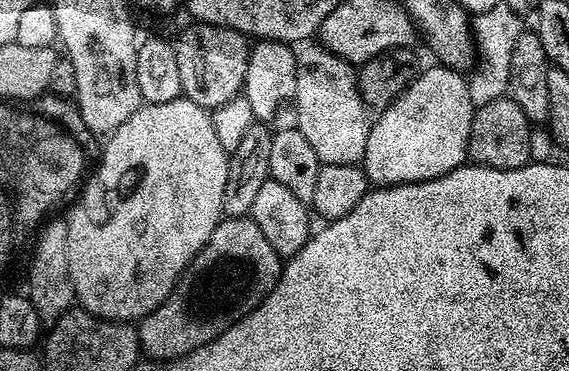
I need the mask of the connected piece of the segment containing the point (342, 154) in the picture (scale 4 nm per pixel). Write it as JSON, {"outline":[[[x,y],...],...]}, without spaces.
{"outline":[[[304,44],[295,54],[294,105],[294,124],[301,135],[305,135],[309,147],[313,147],[313,155],[317,155],[320,165],[359,165],[362,162],[372,118],[359,94],[356,66],[333,55],[324,45]]]}

